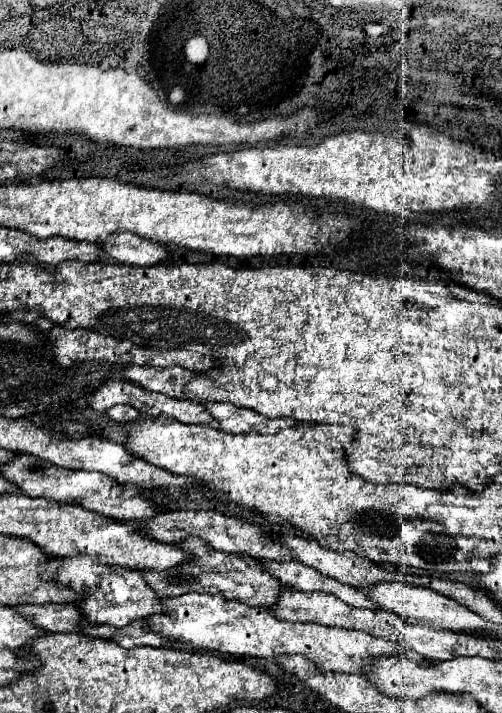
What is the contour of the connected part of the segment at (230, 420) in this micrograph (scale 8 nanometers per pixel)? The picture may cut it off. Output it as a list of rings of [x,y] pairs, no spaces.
[[[201,402],[209,416],[217,422],[217,428],[223,432],[261,432],[261,434],[275,434],[283,428],[291,428],[297,420],[291,418],[275,418],[267,420],[265,416],[249,410],[237,408],[233,404],[219,404],[219,402]]]

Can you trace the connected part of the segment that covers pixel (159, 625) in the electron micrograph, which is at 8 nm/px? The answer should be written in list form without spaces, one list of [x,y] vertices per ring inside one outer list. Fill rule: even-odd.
[[[189,592],[177,598],[163,598],[161,606],[165,608],[165,612],[147,618],[149,632],[165,636],[171,642],[191,646],[193,650],[261,658],[271,658],[279,654],[301,654],[317,662],[321,670],[341,670],[347,674],[357,674],[361,668],[361,660],[369,656],[413,656],[411,650],[407,650],[403,644],[391,644],[389,640],[373,638],[361,630],[327,628],[309,622],[283,622],[277,620],[267,608],[253,608],[241,604],[239,600],[225,600],[221,594],[211,596]]]

